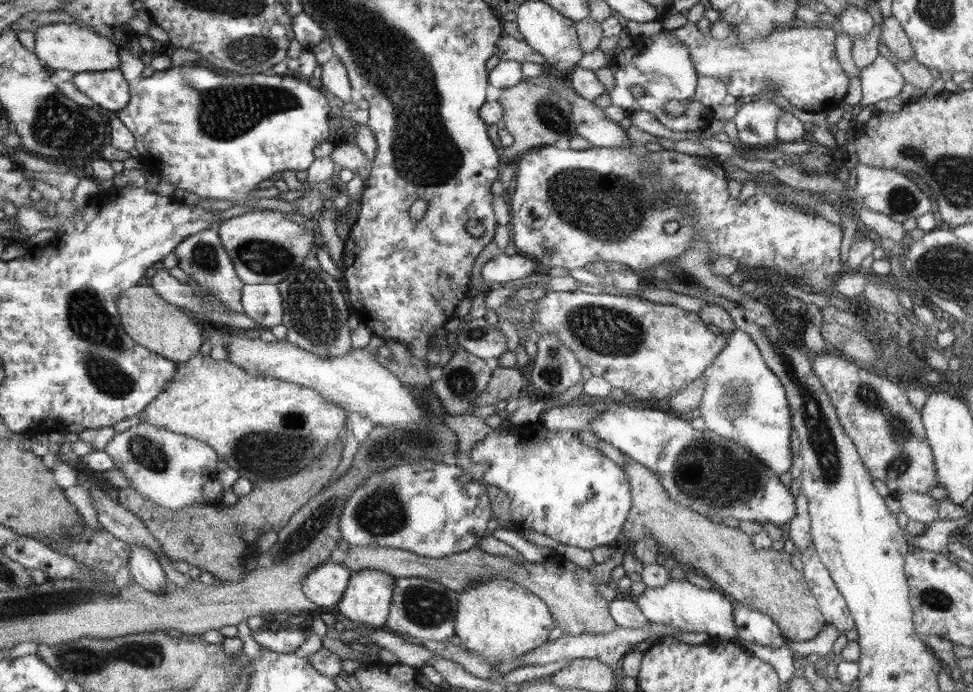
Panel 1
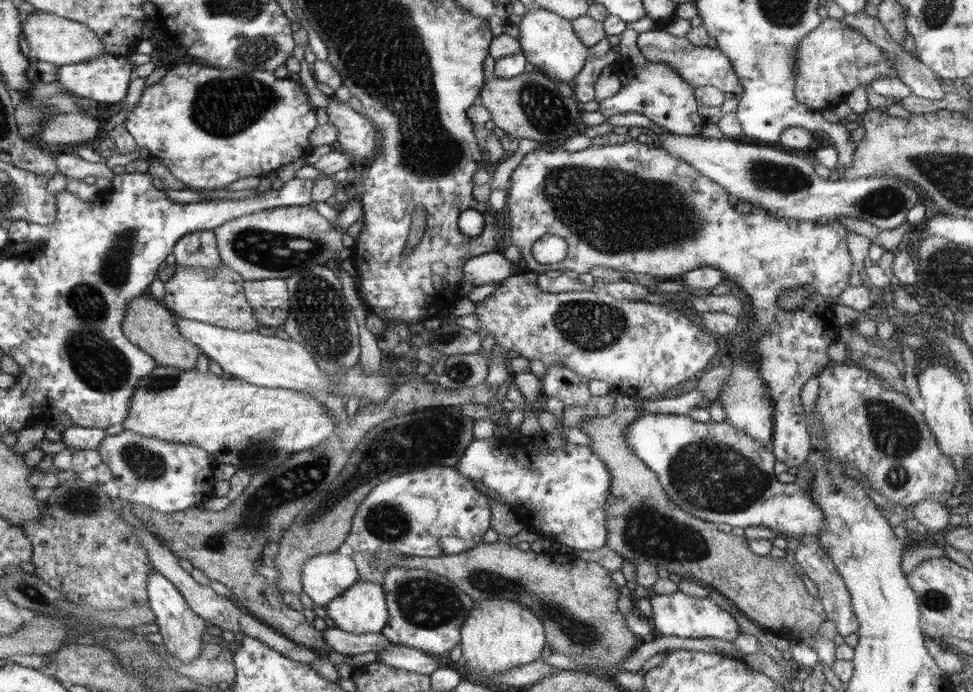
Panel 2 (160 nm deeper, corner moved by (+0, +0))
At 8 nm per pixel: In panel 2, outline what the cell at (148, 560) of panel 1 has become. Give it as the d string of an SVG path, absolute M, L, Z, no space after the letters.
M152 568L147 585L147 597L149 607L155 613L155 623L164 639L164 647L168 653L184 662L190 662L198 658L202 651L202 644L206 640L207 622L201 619L188 605L184 595L172 582L162 577L155 568Z

